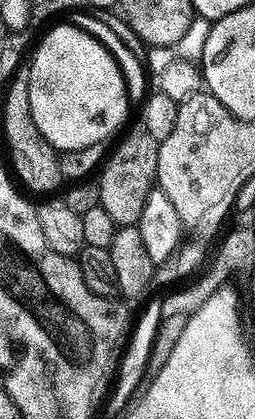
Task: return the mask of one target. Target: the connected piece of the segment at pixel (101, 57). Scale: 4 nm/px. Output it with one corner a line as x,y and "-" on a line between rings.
71,22
52,28
40,40
30,70
30,114
34,114
34,126
42,130
53,148
60,152
82,150
82,146
94,146
94,142
105,142
124,124
128,116
130,101
124,89
124,79
118,70
116,60
88,32
82,31

